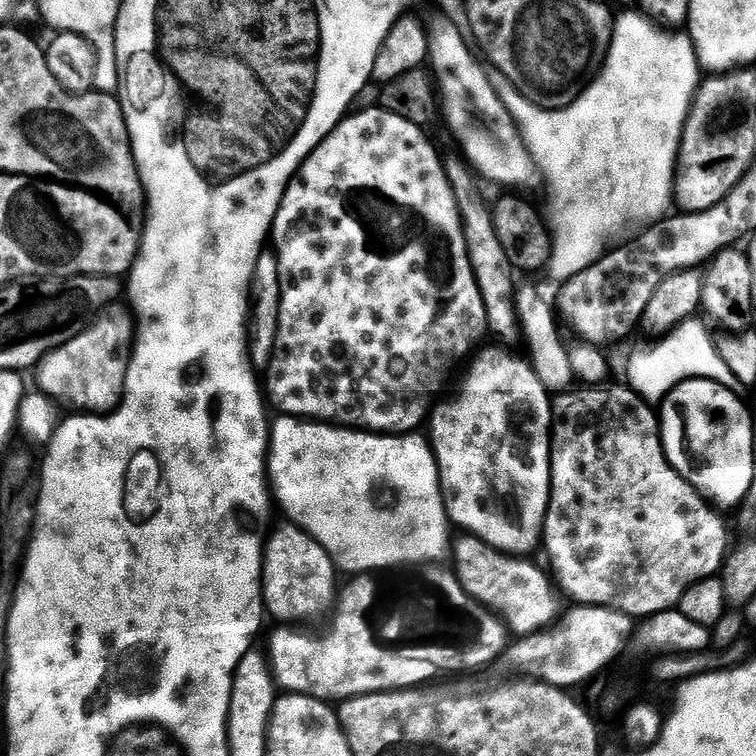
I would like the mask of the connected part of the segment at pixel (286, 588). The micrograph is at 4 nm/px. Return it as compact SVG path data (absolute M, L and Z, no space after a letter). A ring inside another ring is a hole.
M291 522L285 523L285 525L285 528L278 529L272 537L269 535L264 545L264 607L267 615L271 617L271 619L273 616L274 619L280 620L276 622L283 622L288 626L300 626L300 623L302 623L303 620L316 620L323 614L324 611L327 610L327 608L329 611L329 609L333 607L334 601L338 596L338 583L336 584L338 569L332 562L332 555L327 552L327 550L325 550L325 548L323 548L321 544L319 544L317 540L311 536L311 534L309 534L309 532L302 531L301 528L297 528L296 525Z

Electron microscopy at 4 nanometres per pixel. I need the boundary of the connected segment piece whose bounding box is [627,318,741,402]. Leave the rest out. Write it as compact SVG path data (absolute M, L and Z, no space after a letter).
M689 318L676 327L674 334L669 334L663 338L657 339L653 348L648 348L645 352L636 352L632 356L632 361L628 364L628 380L632 391L637 392L643 400L649 402L663 401L664 397L670 394L682 382L687 380L713 380L722 386L733 390L741 387L740 380L732 373L730 366L722 362L722 358L716 349L716 340L708 337L708 332L699 324L699 319Z

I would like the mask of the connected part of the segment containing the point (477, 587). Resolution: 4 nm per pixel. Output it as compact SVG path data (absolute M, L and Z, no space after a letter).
M460 534L457 540L455 537L454 556L455 552L454 571L460 585L477 605L496 613L511 631L513 628L517 637L539 632L540 629L548 627L557 619L557 593L554 591L553 581L547 571L544 573L538 565L531 564L531 559L499 552L497 548L488 545L485 540L480 540L471 534Z

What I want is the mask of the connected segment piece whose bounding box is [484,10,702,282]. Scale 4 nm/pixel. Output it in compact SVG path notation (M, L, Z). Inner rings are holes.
M639 10L624 12L615 17L612 22L612 41L608 47L608 54L604 57L595 73L596 81L589 83L581 92L580 97L574 103L565 108L540 108L534 102L530 102L518 91L502 74L502 70L488 66L484 73L490 80L490 86L494 90L506 110L511 114L517 128L520 129L520 137L528 147L528 152L532 156L533 163L536 164L536 171L539 179L544 179L544 188L548 191L548 212L546 211L546 223L552 233L552 256L548 260L546 269L547 275L550 274L556 282L563 282L574 278L582 270L586 270L592 263L600 259L605 251L604 242L610 234L628 223L630 220L644 220L643 222L655 222L667 215L674 204L672 195L672 185L676 179L676 155L680 153L680 139L684 123L688 117L688 111L692 105L692 99L696 96L696 90L702 80L702 69L699 60L696 59L696 48L692 44L691 36L680 30L663 30L657 23L645 16Z

